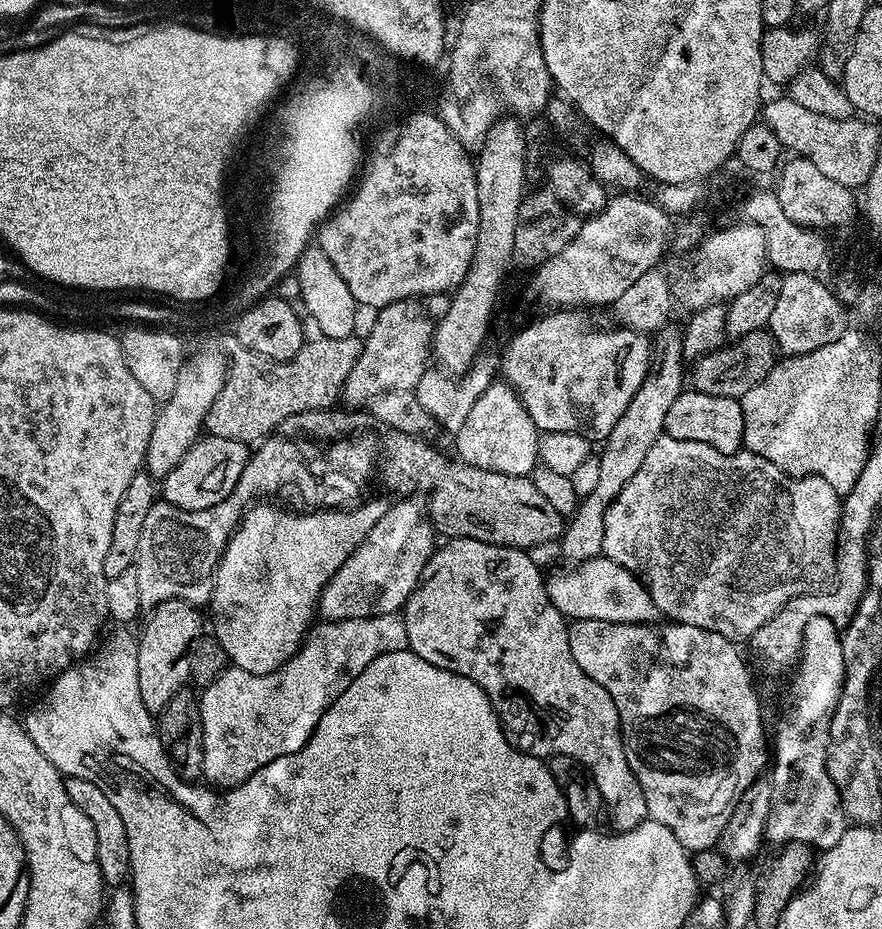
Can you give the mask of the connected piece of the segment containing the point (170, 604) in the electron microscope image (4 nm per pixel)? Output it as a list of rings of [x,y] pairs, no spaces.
[[[167,600],[151,609],[143,621],[144,629],[138,632],[138,690],[142,690],[142,702],[146,710],[158,714],[174,698],[178,689],[190,680],[188,651],[206,628],[206,620],[200,617],[201,609],[189,600]]]

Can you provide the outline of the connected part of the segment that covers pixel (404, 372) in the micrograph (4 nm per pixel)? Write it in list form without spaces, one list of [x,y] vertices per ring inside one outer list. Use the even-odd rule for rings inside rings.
[[[399,300],[379,309],[376,313],[368,336],[365,335],[361,354],[356,360],[350,374],[345,378],[345,384],[352,384],[356,376],[364,380],[364,384],[372,384],[372,376],[380,376],[384,384],[376,388],[376,393],[382,394],[392,389],[413,391],[421,385],[426,372],[428,360],[430,364],[432,337],[435,335],[433,321],[426,316],[425,311],[417,301]]]

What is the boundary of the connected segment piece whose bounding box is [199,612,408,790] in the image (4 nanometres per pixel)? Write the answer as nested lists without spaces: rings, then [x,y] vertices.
[[[391,612],[370,618],[317,623],[304,637],[300,649],[277,672],[255,676],[229,666],[209,688],[199,693],[204,739],[203,779],[220,790],[236,788],[262,770],[262,766],[274,762],[274,758],[302,750],[322,714],[326,714],[342,690],[346,690],[374,658],[407,648],[403,615]]]

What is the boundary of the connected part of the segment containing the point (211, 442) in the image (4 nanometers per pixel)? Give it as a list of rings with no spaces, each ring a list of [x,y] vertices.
[[[205,435],[193,444],[170,474],[162,477],[163,503],[173,504],[182,510],[206,510],[210,506],[218,506],[218,502],[225,500],[232,488],[238,486],[238,478],[242,478],[249,455],[247,443],[234,438]]]

